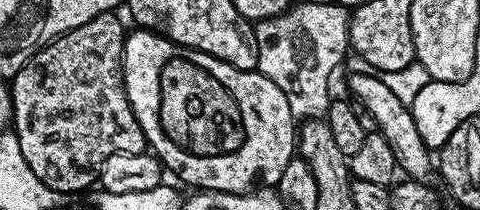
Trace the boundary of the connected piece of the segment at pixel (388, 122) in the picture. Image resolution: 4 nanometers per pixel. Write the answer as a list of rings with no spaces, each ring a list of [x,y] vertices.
[[[350,71],[349,77],[349,92],[348,95],[352,97],[354,101],[362,109],[363,107],[369,111],[368,119],[374,120],[376,127],[379,129],[381,135],[387,138],[387,142],[391,146],[391,150],[395,154],[400,171],[404,173],[406,177],[420,180],[422,182],[428,181],[429,175],[434,175],[435,172],[435,160],[431,157],[431,149],[425,145],[423,138],[419,138],[419,130],[415,127],[415,120],[410,106],[404,105],[403,102],[395,96],[394,91],[390,86],[382,80],[380,75],[374,73],[357,73]]]

